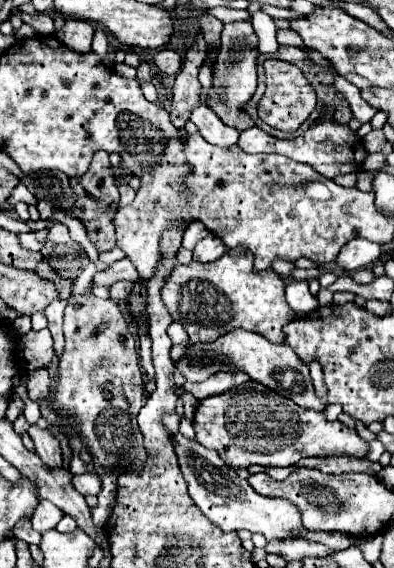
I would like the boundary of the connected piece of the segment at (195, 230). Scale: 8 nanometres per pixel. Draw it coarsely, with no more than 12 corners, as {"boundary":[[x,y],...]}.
{"boundary":[[199,221],[187,227],[183,247],[193,249],[201,237],[209,235],[207,227]]}

